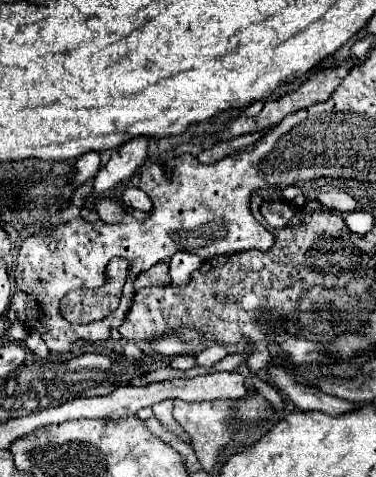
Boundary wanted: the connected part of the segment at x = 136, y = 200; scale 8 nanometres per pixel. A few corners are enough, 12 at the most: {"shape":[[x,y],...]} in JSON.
{"shape":[[139,187],[123,193],[123,203],[129,209],[151,211],[151,199]]}

